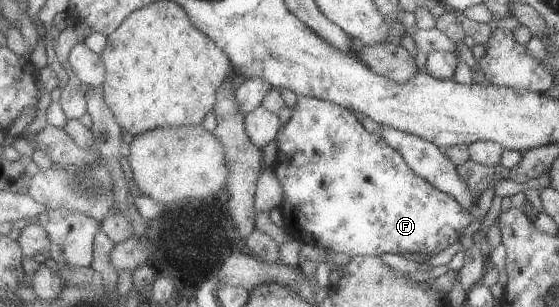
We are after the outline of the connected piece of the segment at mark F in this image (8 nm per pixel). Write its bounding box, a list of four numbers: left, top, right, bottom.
[272,95,474,258]

